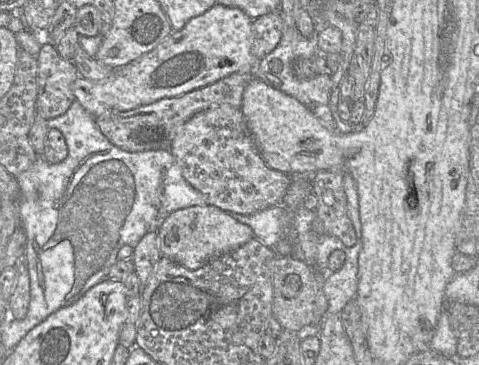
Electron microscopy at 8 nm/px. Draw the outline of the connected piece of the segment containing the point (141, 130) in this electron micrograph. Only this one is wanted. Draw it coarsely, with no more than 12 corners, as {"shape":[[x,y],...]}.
{"shape":[[236,72],[180,96],[108,111],[95,124],[129,152],[170,151],[194,114],[240,109],[254,77]]}

